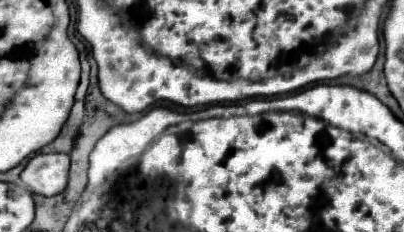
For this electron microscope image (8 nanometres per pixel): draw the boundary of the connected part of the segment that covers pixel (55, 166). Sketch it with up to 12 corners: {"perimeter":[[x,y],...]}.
{"perimeter":[[69,155],[33,157],[21,183],[37,195],[67,187]]}

